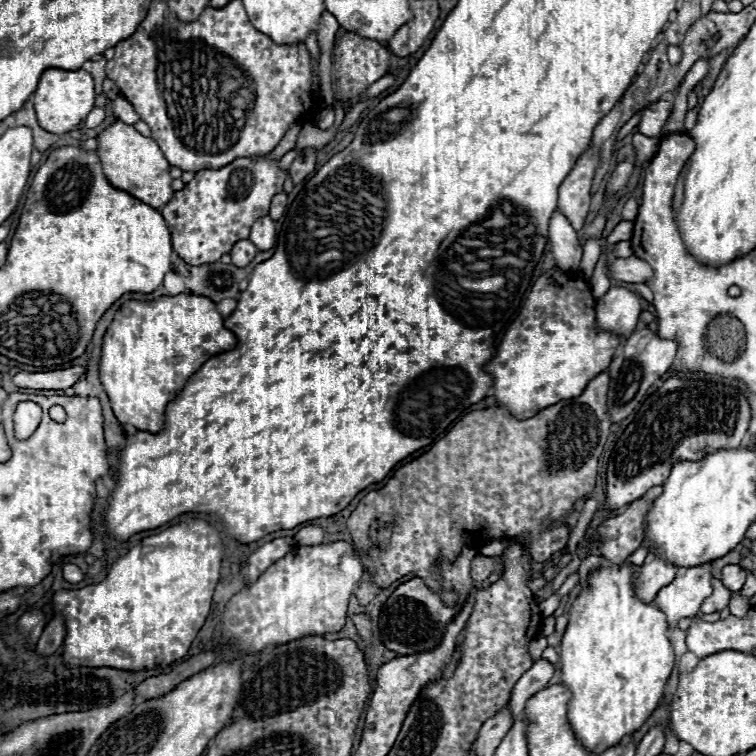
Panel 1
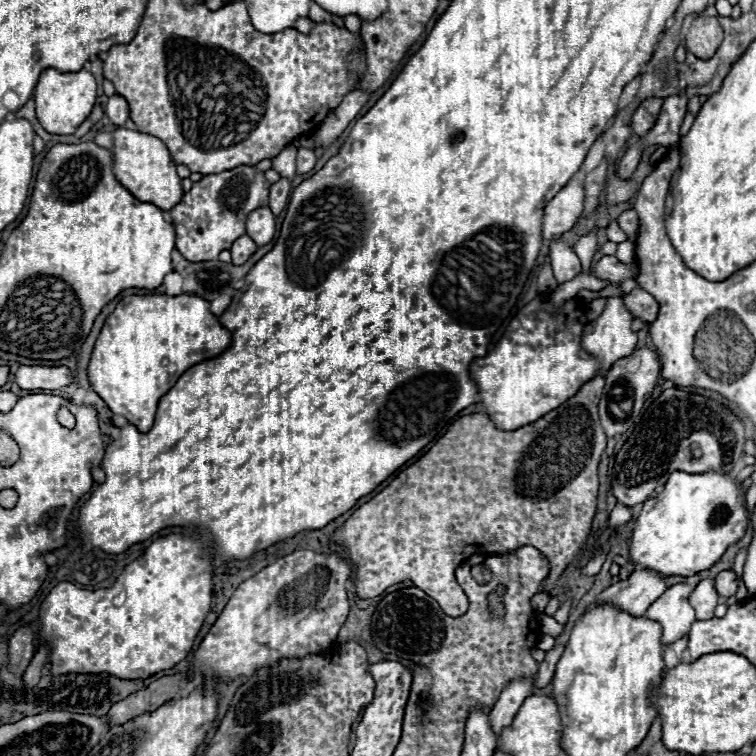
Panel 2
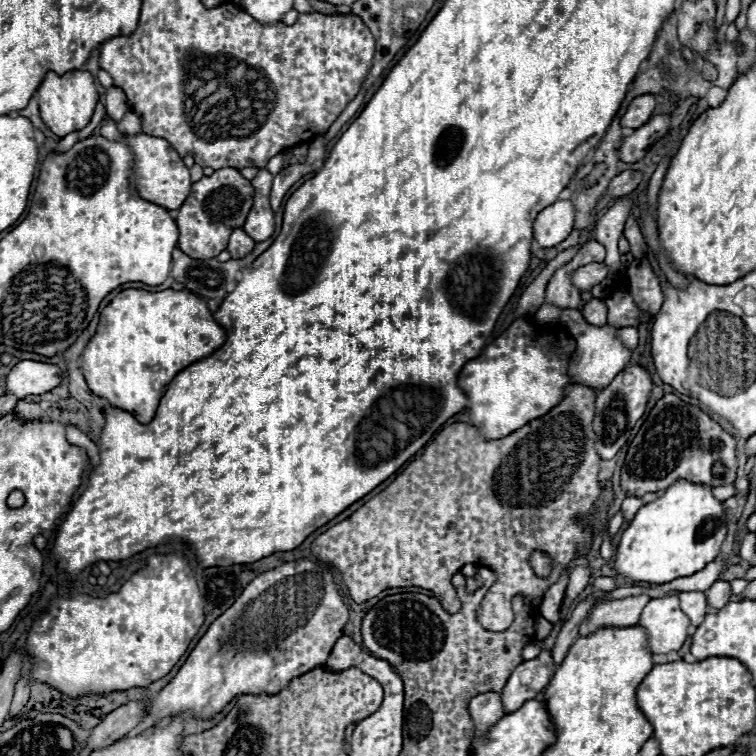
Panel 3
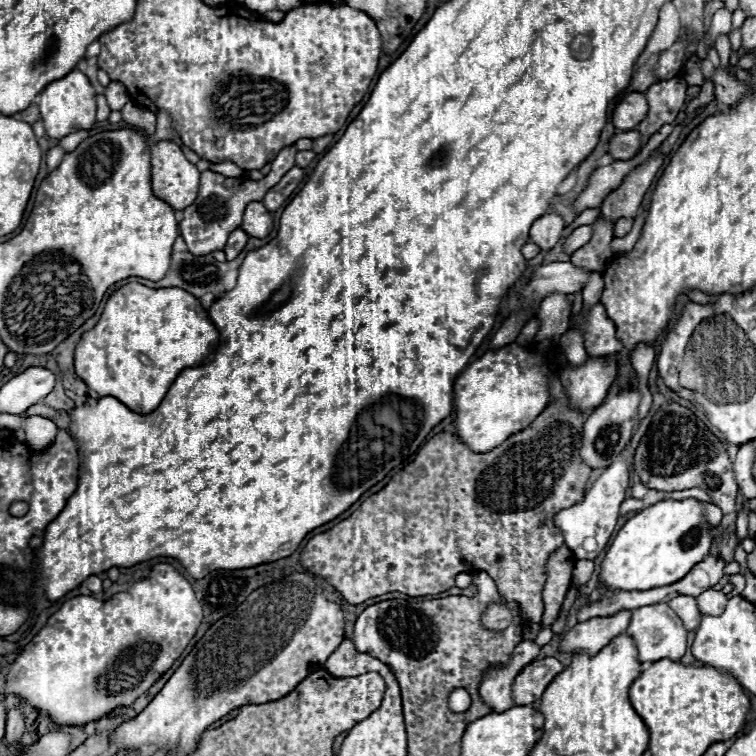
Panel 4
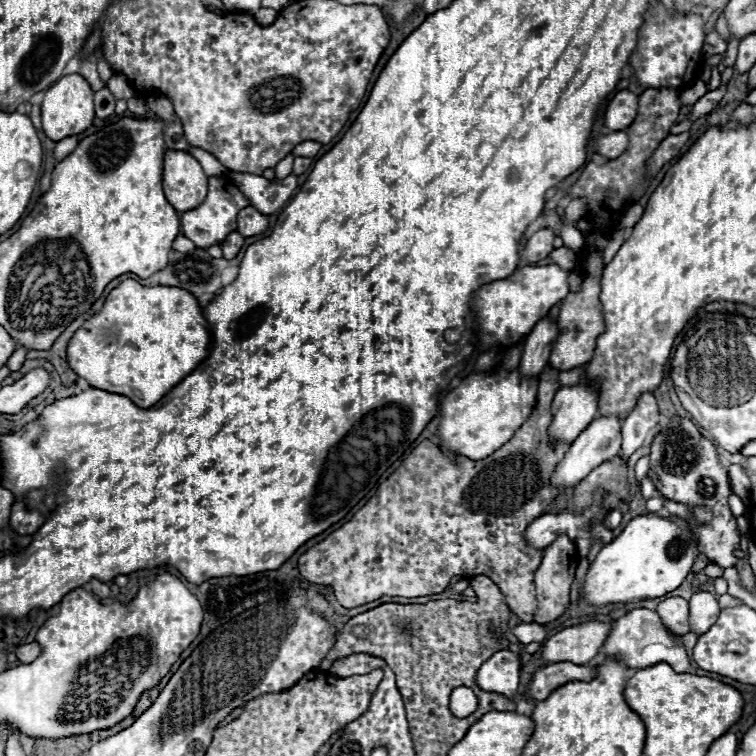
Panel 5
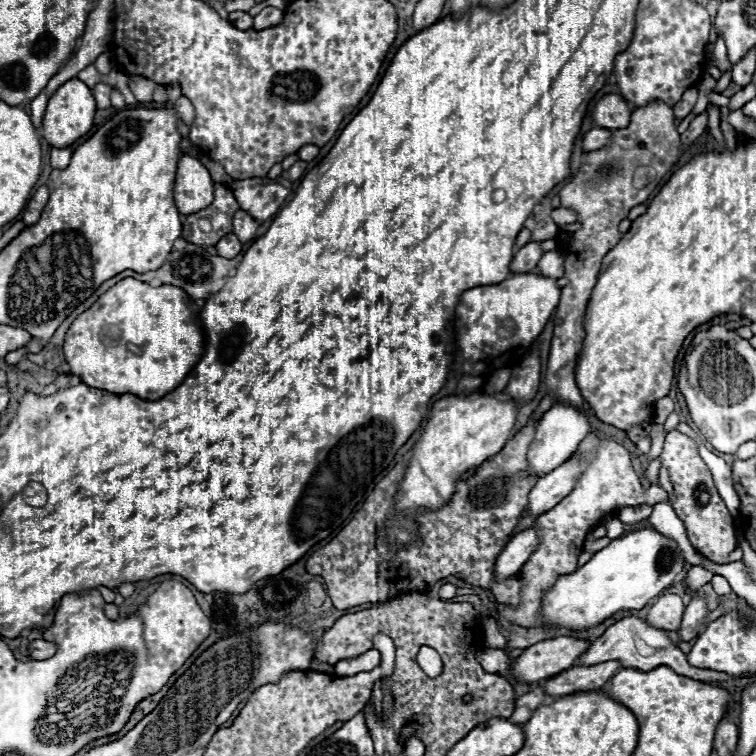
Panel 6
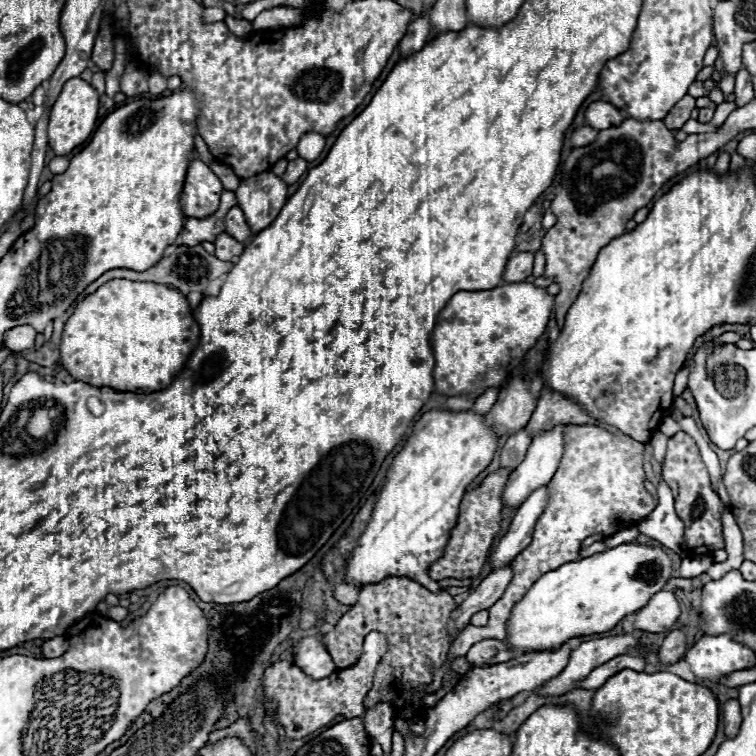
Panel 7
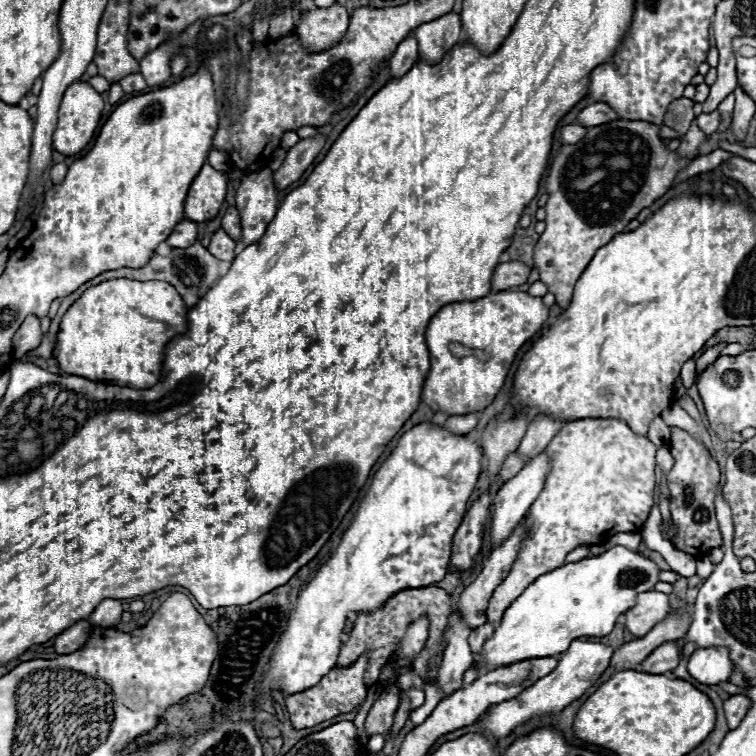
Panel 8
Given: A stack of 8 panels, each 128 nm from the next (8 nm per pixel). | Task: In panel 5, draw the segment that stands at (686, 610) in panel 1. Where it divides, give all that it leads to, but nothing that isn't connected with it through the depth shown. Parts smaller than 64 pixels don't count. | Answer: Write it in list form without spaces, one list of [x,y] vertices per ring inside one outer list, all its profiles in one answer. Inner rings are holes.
[[[636,608],[636,610],[628,612],[628,614],[620,616],[618,620],[614,620],[612,630],[610,630],[608,638],[604,640],[600,652],[604,656],[610,656],[610,658],[620,660],[628,668],[638,668],[640,670],[640,668],[648,668],[648,666],[666,662],[676,672],[694,674],[694,668],[690,664],[690,658],[686,654],[684,644],[680,642],[680,636],[672,634],[670,630],[666,630],[664,624],[662,624],[662,620],[660,620],[660,616],[654,610],[648,610],[648,608]]]

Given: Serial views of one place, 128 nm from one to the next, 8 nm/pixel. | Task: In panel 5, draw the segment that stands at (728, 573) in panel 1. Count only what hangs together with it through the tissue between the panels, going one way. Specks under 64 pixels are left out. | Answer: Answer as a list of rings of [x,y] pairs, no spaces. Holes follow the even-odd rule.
[[[696,592],[688,600],[688,604],[690,604],[688,624],[690,624],[690,632],[694,634],[706,632],[716,622],[716,616],[720,614],[718,600],[710,592]]]

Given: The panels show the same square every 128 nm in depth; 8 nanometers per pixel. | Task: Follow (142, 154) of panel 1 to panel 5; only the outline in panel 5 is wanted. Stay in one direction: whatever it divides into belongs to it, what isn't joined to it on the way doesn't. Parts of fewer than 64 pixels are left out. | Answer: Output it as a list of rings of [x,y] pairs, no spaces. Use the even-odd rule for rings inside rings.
[[[168,150],[164,154],[164,194],[178,212],[188,212],[204,202],[208,176],[188,152]]]

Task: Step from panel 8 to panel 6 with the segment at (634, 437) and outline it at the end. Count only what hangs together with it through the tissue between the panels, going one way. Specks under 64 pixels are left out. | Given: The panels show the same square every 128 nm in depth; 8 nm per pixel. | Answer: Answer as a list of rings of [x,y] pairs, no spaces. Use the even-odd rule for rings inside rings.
[[[590,432],[578,444],[574,454],[586,456],[588,466],[578,476],[572,492],[566,498],[562,498],[552,510],[540,514],[536,520],[538,546],[530,554],[528,562],[520,568],[520,582],[522,582],[520,604],[516,608],[512,608],[512,606],[496,602],[498,614],[510,624],[518,624],[524,628],[532,628],[532,626],[540,624],[538,610],[540,610],[542,594],[546,592],[546,588],[550,588],[554,584],[554,580],[558,576],[570,574],[578,568],[578,556],[584,550],[584,540],[586,540],[588,532],[592,528],[596,528],[598,524],[602,524],[602,520],[606,516],[614,516],[618,510],[622,510],[626,506],[642,506],[642,504],[654,506],[658,502],[668,500],[668,494],[658,484],[652,484],[650,488],[644,488],[640,484],[636,472],[632,470],[628,450],[610,438],[602,438],[596,432]],[[422,646],[420,648],[420,652],[418,652],[418,664],[420,664],[420,668],[428,674],[428,676],[436,676],[438,672],[438,662],[440,662],[440,656],[432,650],[432,648],[426,648],[426,646]]]

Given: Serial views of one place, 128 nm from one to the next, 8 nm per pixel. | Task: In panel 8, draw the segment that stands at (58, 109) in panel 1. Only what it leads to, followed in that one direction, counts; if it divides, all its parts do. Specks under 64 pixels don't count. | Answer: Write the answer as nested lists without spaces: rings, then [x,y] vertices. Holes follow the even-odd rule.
[[[70,84],[58,110],[54,148],[66,156],[82,152],[96,134],[102,108],[102,96],[90,84]]]

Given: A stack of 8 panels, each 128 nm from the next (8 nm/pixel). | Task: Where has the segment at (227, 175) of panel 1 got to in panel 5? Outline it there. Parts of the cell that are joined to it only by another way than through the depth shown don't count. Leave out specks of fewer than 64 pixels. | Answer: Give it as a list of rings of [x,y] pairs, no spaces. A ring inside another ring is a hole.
[[[288,154],[284,160],[280,160],[280,162],[278,162],[278,166],[274,168],[274,170],[276,170],[276,178],[278,178],[278,180],[280,180],[280,178],[284,178],[284,176],[288,176],[288,174],[292,174],[293,162],[293,154]],[[210,176],[208,196],[204,204],[200,204],[190,212],[184,212],[182,216],[182,234],[190,238],[198,248],[210,248],[214,244],[220,244],[230,232],[236,230],[236,216],[246,206],[250,206],[250,202],[242,196],[242,192],[230,180],[222,176]]]

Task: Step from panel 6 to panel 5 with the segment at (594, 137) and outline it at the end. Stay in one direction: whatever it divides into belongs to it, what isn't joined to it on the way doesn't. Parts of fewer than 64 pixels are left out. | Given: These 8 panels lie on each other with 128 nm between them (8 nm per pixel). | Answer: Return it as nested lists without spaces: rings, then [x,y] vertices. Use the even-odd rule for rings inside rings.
[[[622,130],[596,138],[596,152],[606,156],[606,158],[620,156],[626,146],[628,146],[628,136]]]

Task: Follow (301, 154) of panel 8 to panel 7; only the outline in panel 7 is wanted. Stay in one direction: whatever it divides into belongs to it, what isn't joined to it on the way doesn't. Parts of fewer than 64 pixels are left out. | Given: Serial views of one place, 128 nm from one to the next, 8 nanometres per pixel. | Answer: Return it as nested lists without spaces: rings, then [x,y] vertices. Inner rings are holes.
[[[298,156],[296,160],[288,162],[288,168],[286,168],[286,172],[282,174],[282,180],[284,180],[286,184],[294,184],[294,182],[306,172],[306,168],[308,168],[308,162]]]

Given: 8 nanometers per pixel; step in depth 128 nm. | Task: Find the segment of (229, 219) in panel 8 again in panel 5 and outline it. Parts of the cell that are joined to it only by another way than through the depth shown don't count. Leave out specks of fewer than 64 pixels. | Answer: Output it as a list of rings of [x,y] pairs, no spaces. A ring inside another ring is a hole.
[[[244,208],[238,214],[238,230],[244,238],[262,234],[268,228],[268,216],[260,214],[256,208]]]

